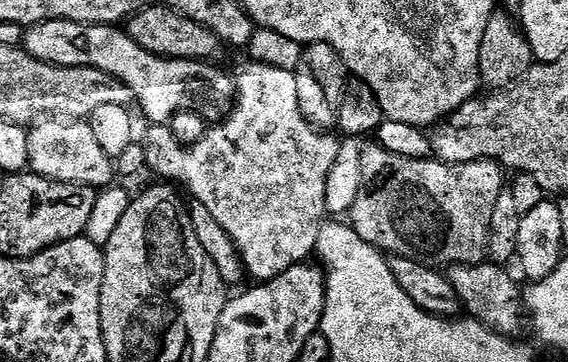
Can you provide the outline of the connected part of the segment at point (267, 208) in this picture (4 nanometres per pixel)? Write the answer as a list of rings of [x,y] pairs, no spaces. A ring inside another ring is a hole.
[[[246,63],[233,72],[235,101],[226,120],[208,127],[207,133],[196,144],[179,144],[167,124],[151,124],[148,132],[141,136],[141,143],[146,167],[155,171],[159,178],[176,185],[184,184],[187,188],[199,188],[197,200],[231,236],[246,275],[250,279],[252,276],[252,281],[266,282],[293,265],[304,263],[307,255],[315,252],[315,243],[327,212],[326,182],[337,158],[340,141],[334,140],[326,131],[314,128],[303,117],[297,102],[294,72],[276,66]]]

